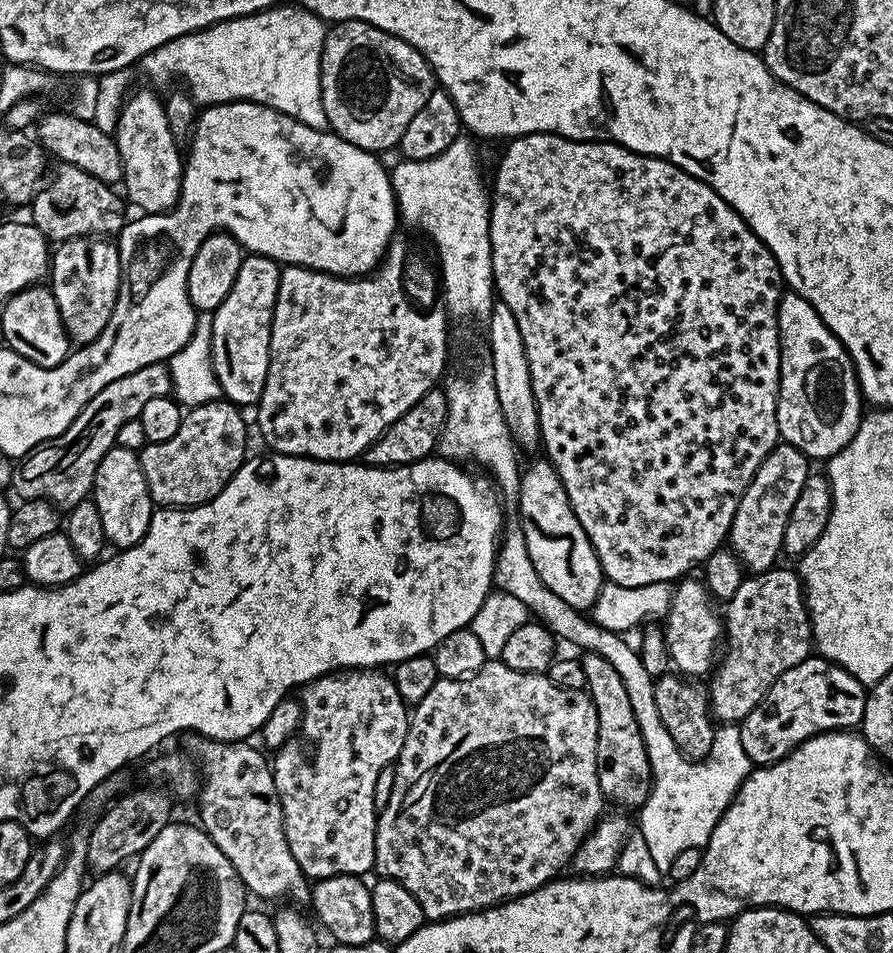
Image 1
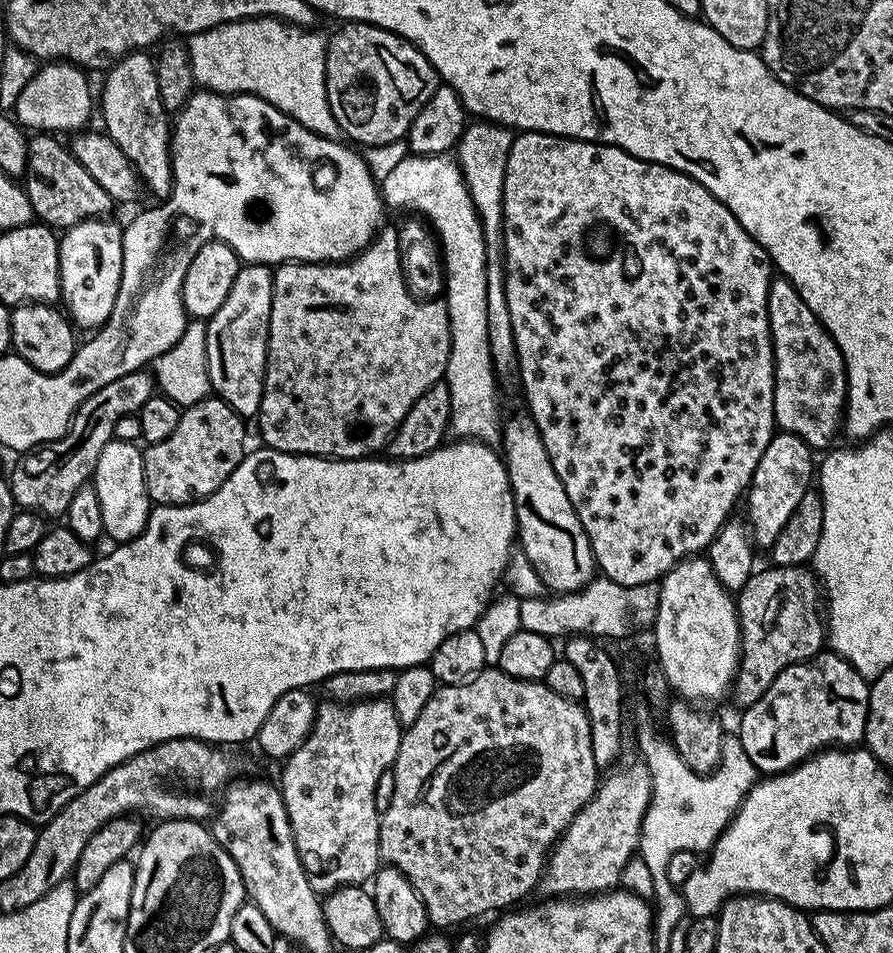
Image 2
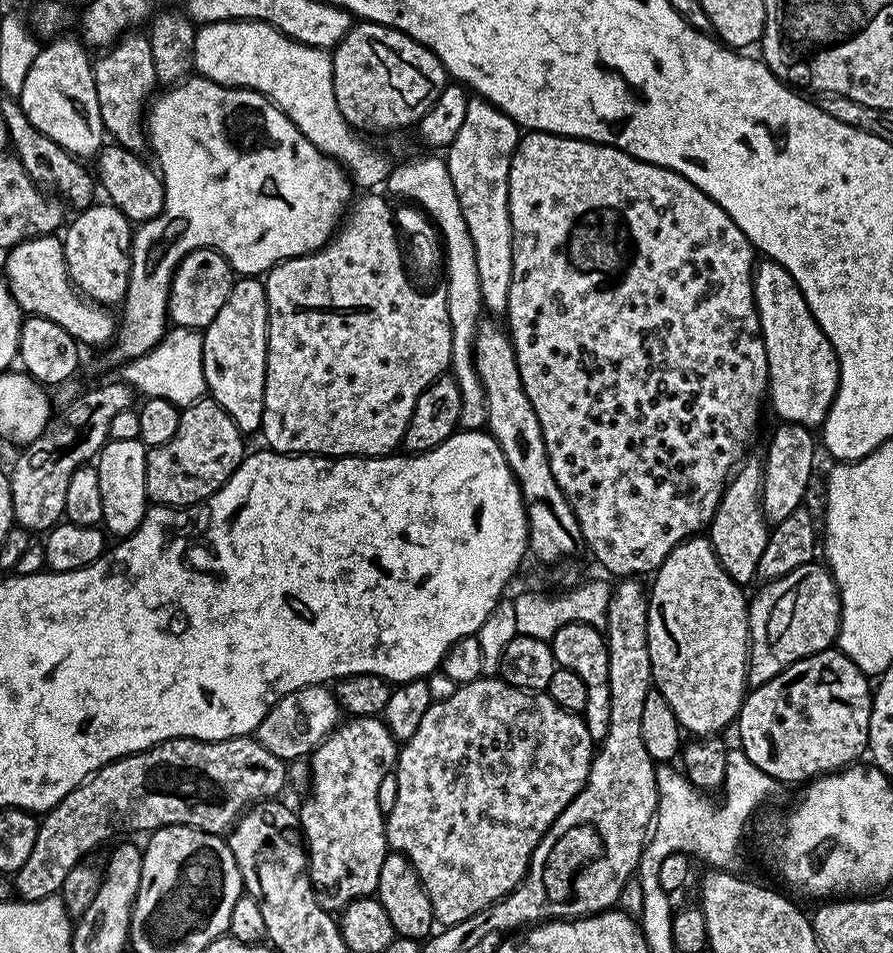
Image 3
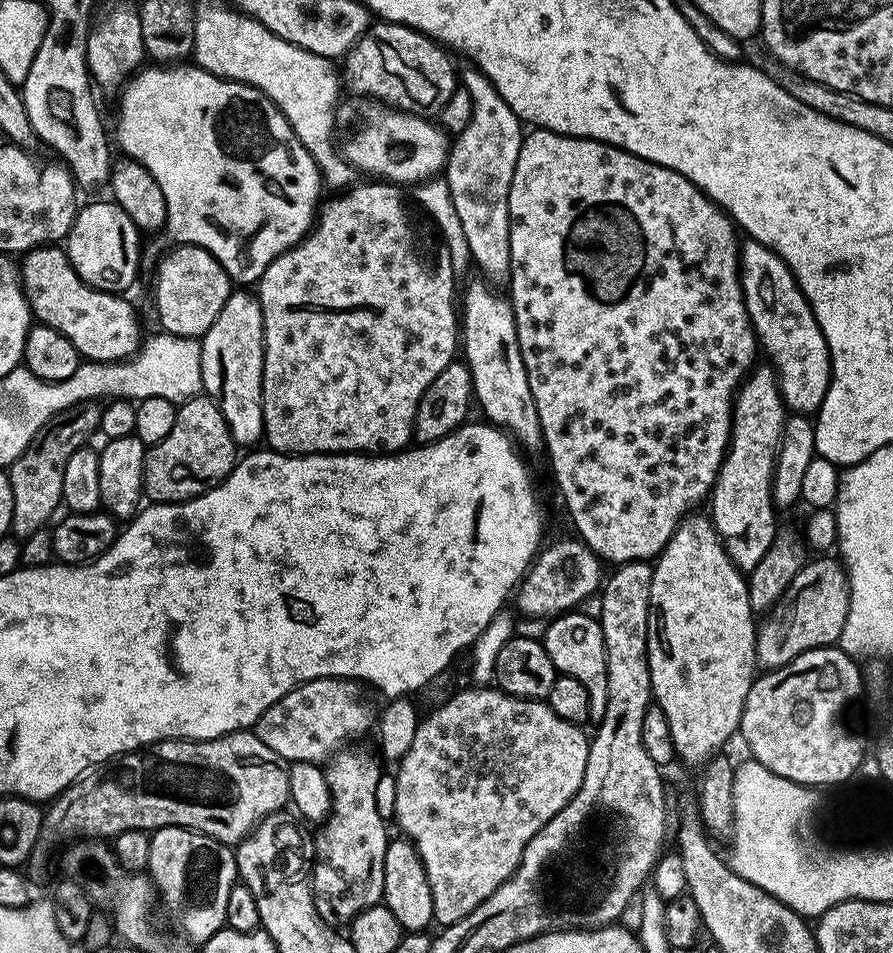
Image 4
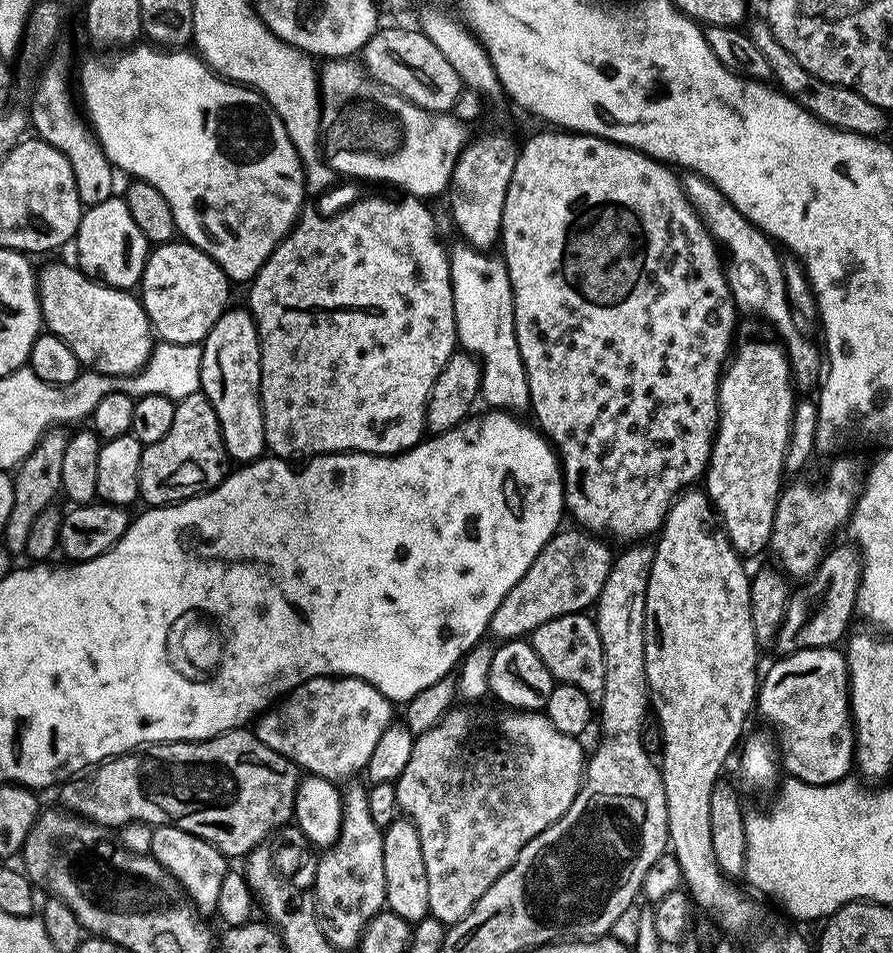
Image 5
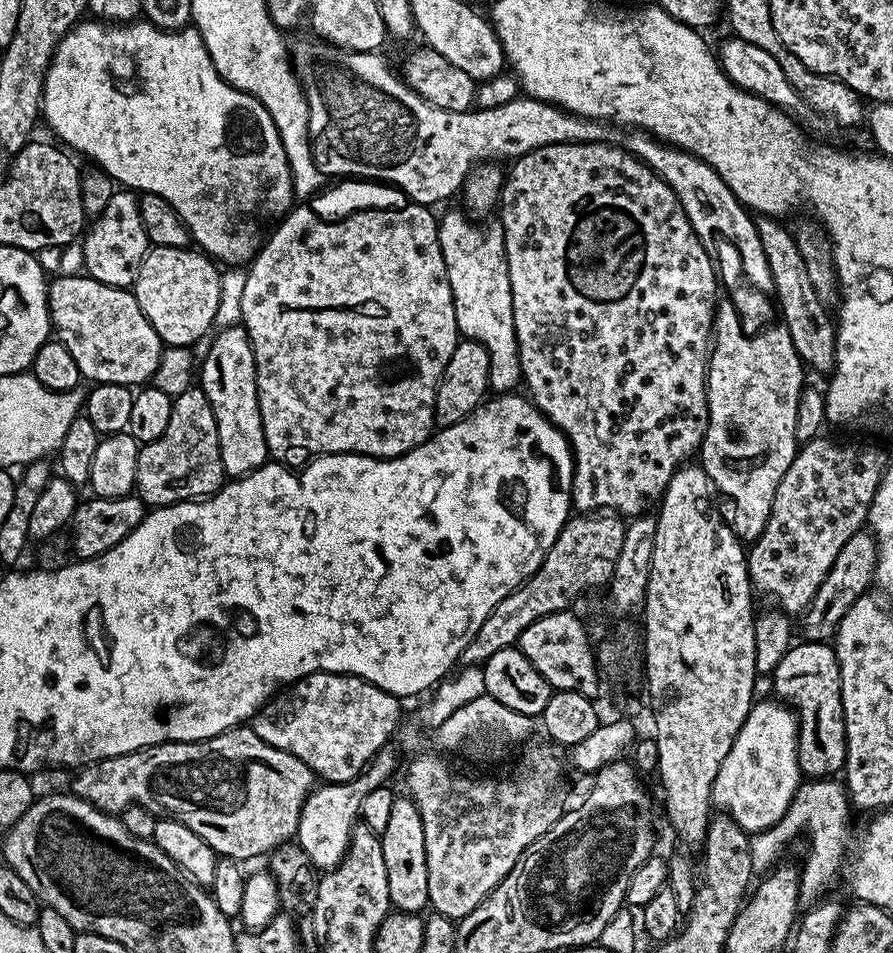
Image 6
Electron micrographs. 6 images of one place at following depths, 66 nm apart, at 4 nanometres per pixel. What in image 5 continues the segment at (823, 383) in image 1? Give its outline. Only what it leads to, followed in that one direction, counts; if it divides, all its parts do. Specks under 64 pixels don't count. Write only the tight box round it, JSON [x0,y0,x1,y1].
[682,174,822,389]

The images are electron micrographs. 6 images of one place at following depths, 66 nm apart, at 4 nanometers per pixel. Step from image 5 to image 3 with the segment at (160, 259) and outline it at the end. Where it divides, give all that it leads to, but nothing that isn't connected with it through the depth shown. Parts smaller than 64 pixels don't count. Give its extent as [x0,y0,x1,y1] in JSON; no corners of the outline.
[168,248,233,328]

